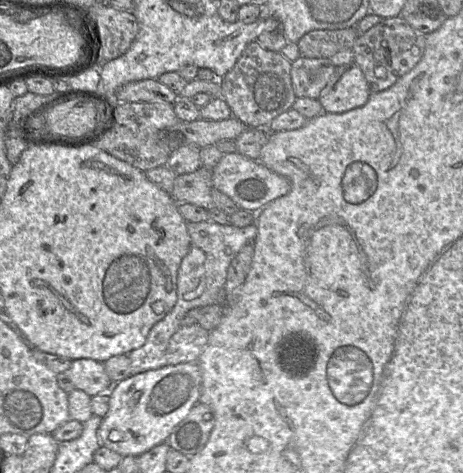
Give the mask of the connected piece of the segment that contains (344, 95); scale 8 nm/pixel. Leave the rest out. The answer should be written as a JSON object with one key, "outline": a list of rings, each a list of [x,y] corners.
{"outline":[[[358,65],[335,66],[335,72],[318,98],[323,112],[343,113],[363,106],[371,94]]]}

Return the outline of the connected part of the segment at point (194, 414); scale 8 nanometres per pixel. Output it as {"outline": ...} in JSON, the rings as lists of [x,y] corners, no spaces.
{"outline":[[[195,404],[187,416],[171,431],[166,442],[178,452],[192,457],[206,445],[215,426],[215,414],[210,406]]]}

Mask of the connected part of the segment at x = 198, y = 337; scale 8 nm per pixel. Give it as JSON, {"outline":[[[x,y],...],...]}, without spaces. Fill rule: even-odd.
{"outline":[[[199,324],[180,327],[170,338],[167,365],[197,362],[209,339],[209,331]]]}

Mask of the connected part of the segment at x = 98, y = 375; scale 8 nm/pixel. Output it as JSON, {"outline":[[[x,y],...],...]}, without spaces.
{"outline":[[[93,359],[72,360],[68,375],[76,389],[84,391],[91,397],[107,393],[113,385],[104,364]]]}

